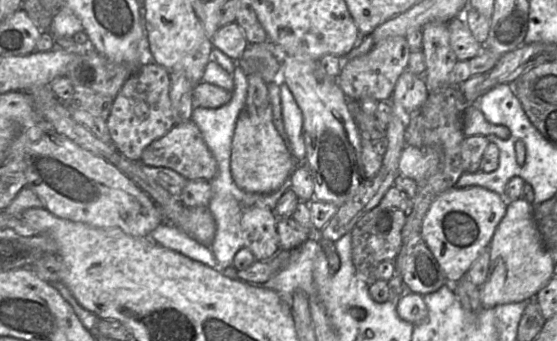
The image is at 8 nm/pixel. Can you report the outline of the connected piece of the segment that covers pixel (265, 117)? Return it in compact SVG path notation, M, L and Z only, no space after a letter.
M258 74L247 75L246 101L233 134L230 170L235 184L249 193L268 194L277 190L292 175L293 155L273 123L267 84Z

